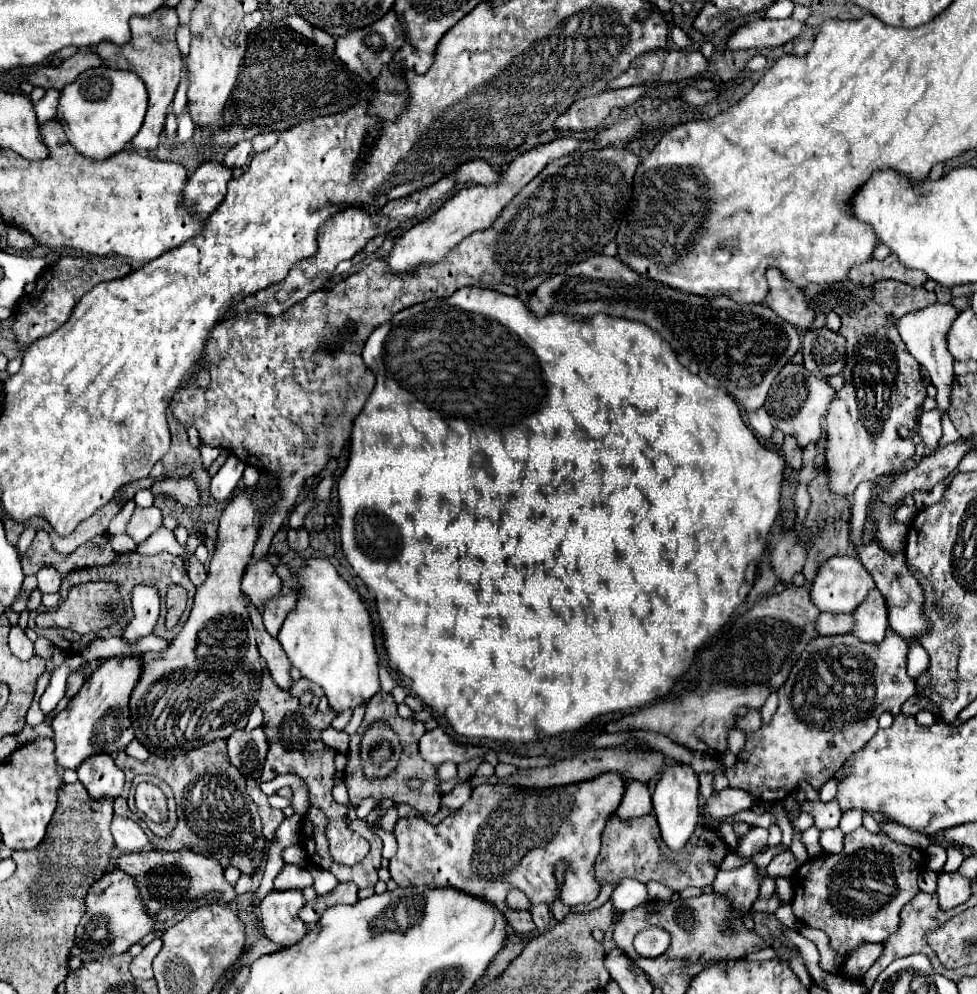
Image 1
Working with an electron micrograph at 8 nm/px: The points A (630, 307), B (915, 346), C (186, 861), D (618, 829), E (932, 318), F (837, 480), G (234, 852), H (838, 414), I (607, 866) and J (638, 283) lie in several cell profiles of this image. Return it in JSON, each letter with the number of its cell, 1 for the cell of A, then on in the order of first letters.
{"A":1,"B":2,"C":3,"D":4,"E":2,"F":5,"G":6,"H":5,"I":4,"J":1}

